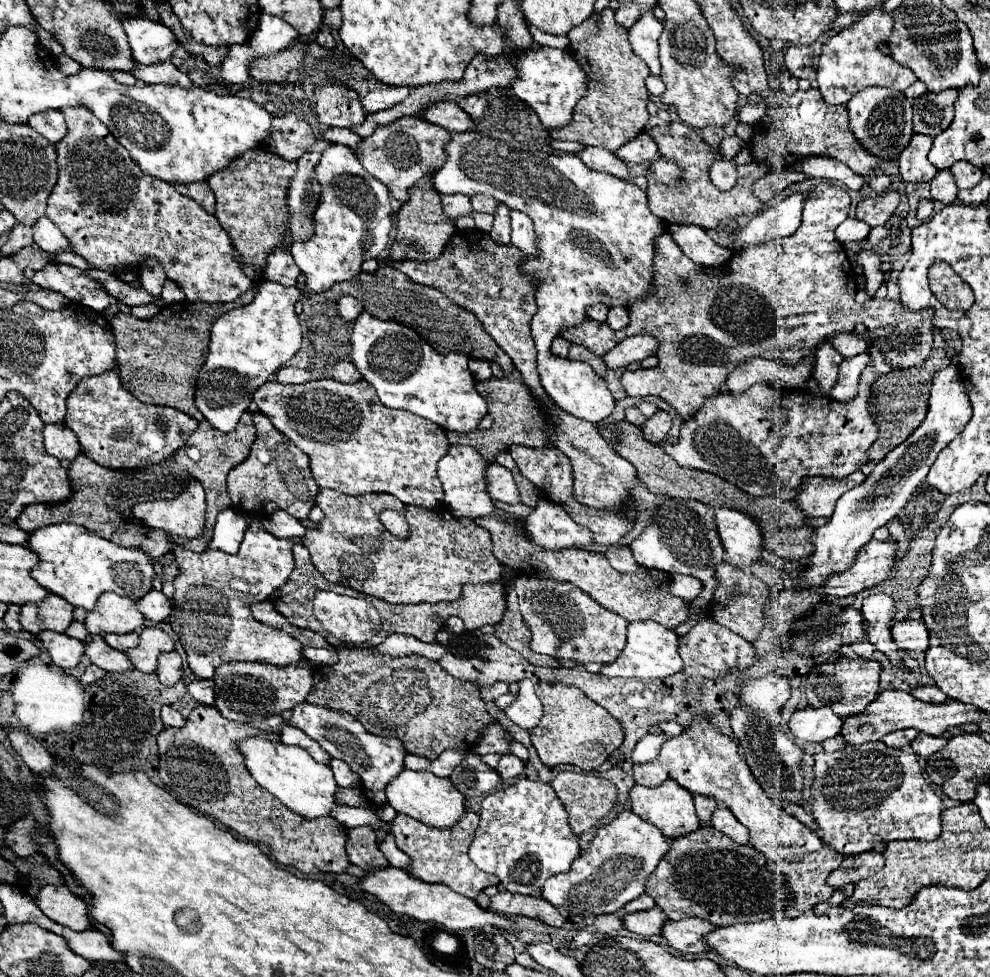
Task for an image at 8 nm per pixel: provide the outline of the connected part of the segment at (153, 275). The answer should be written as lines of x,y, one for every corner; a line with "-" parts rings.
148,260
148,262
142,266
140,280
142,280
142,288
144,288
150,296
158,298
160,292
162,292
162,284
164,284
164,280
166,280
166,274
164,274
164,270
156,264
156,260

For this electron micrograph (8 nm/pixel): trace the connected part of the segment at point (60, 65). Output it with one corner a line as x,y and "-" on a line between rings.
62,54
56,58
57,68
65,75
70,76
76,74
81,65
69,56

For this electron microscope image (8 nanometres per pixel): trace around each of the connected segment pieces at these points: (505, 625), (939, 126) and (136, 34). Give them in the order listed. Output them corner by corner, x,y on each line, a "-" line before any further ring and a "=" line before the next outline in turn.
502,566
502,584
504,584
504,592
506,592
506,612
504,618
500,620
500,624
494,626
494,634
512,650
520,652
530,664
534,666
546,666
546,668
560,668
562,664
558,660
554,660
552,656
542,656
530,650
530,628
524,624
520,610
518,610
518,596
514,592
514,584
516,584
516,572
512,568
=
956,88
942,90
938,94
926,92
914,100
914,132
938,136
946,130
954,118
954,100
958,98
=
124,18
124,30
130,40
130,48
140,64
156,64
162,60
172,60
180,42
176,34
156,20
146,18

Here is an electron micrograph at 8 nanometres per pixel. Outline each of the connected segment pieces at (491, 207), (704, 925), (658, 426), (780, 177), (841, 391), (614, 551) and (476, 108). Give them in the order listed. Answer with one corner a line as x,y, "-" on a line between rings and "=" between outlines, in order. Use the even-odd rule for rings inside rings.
472,196
470,198
472,200
472,206
474,206
474,210
476,212
484,212
484,214
494,214
496,212
496,208
498,208
498,200
496,198
492,198
492,196
=
684,918
684,920
666,920
662,928
662,936
668,940
668,946
676,948
678,952
702,954
708,952
710,946
706,944
706,936
714,932
714,924
704,918
=
660,410
656,416
648,418
646,424
642,426
644,438
652,444
660,444
666,438
668,430
670,430
670,416
664,410
=
786,168
782,172
768,172
764,178
756,180
752,184
752,192
754,196
760,200
760,202
768,202
772,200
780,190
784,190
786,186
790,186
792,182
800,182
804,180
806,176
798,170
792,170
792,168
=
858,354
852,358
844,358
840,364
840,372
838,372
838,382
836,388
832,388
830,396
838,402
850,400
852,396
856,396
856,386
858,386
858,378
860,372
864,370
864,366
868,364
868,354
=
624,544
614,546
614,548
608,548
604,552
604,556
622,574
630,574
630,572
636,572
640,568
640,564
632,556
632,550
628,546
624,546
=
468,96
468,98
460,98
460,100
456,100
474,120
478,120
482,114
484,114
484,110
486,110
486,106
488,106
488,100
486,98
482,98
482,96

